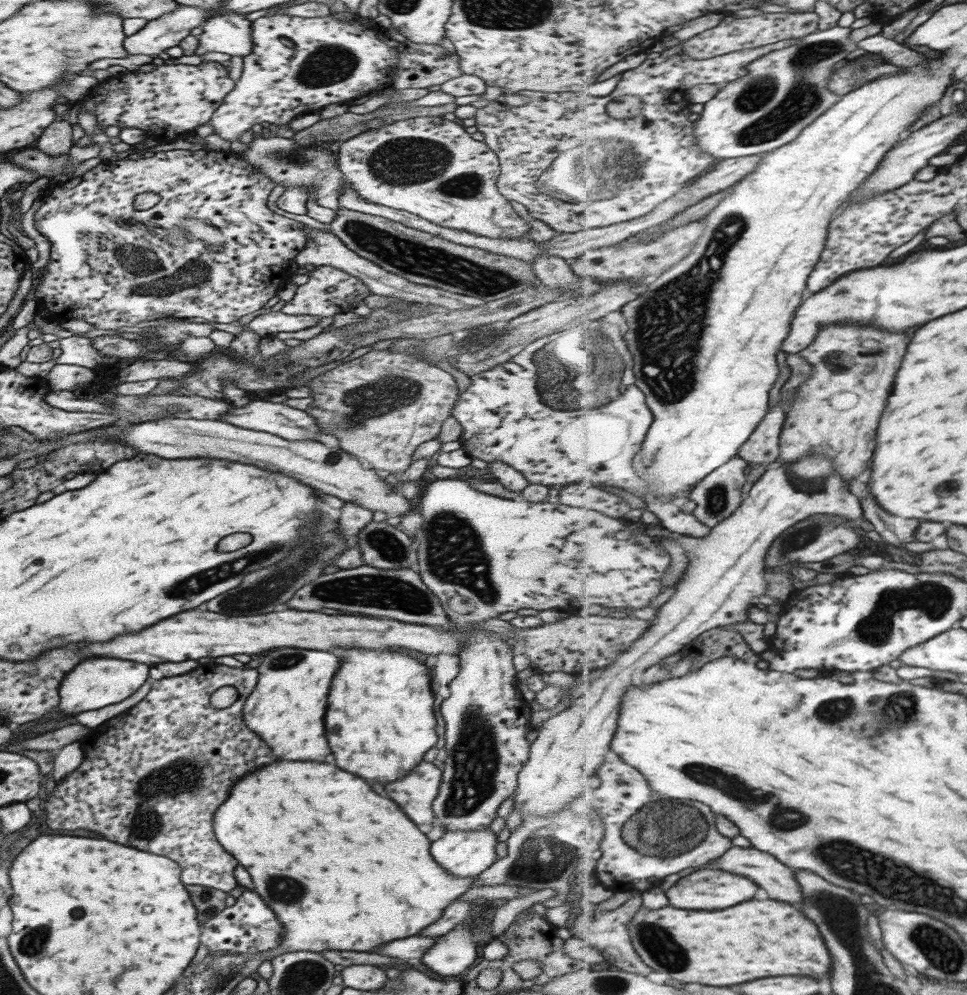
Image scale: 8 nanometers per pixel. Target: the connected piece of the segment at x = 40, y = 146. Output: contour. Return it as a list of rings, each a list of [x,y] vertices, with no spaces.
[[[63,120],[49,123],[32,146],[49,158],[65,154],[72,146],[71,125]]]

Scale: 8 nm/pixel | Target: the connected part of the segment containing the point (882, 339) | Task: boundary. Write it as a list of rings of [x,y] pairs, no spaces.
[[[852,322],[826,324],[816,342],[799,354],[813,366],[815,374],[801,386],[799,398],[803,402],[794,404],[787,414],[780,436],[781,465],[811,453],[823,453],[834,460],[847,488],[851,480],[862,480],[877,446],[875,436],[881,414],[909,342],[907,332],[887,334],[886,329]]]

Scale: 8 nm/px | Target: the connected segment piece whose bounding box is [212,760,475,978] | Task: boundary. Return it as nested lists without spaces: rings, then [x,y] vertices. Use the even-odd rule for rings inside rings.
[[[279,760],[279,762],[271,762],[271,764],[263,766],[263,768],[257,768],[257,770],[249,772],[249,774],[245,774],[239,780],[231,786],[227,800],[222,802],[213,813],[213,835],[221,848],[224,848],[225,852],[233,856],[238,865],[245,868],[246,872],[249,872],[248,875],[252,880],[254,892],[263,900],[265,906],[272,910],[284,930],[282,936],[280,936],[282,941],[279,946],[249,956],[247,963],[243,965],[243,969],[238,973],[244,978],[257,971],[262,962],[271,961],[274,956],[283,954],[283,952],[311,951],[315,953],[320,950],[369,952],[369,950],[377,948],[379,944],[385,944],[385,942],[391,942],[391,940],[397,940],[397,938],[405,938],[405,936],[413,936],[421,928],[425,928],[425,924],[431,924],[434,920],[437,920],[445,906],[455,903],[463,892],[475,887],[474,876],[459,878],[458,876],[449,875],[445,869],[441,869],[433,861],[429,852],[430,841],[417,830],[417,826],[411,820],[405,818],[405,814],[391,800],[377,796],[375,792],[369,790],[369,786],[361,778],[355,778],[355,776],[351,776],[351,774],[331,766],[331,764]]]

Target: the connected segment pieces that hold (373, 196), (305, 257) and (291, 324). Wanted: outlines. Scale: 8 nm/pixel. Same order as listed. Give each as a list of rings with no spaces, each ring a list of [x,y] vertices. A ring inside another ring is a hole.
[[[438,116],[396,120],[348,138],[338,148],[338,167],[342,177],[363,200],[413,213],[445,228],[461,229],[487,238],[527,237],[525,219],[511,209],[509,201],[497,190],[498,159],[484,141],[471,139],[457,120],[449,121]]]
[[[310,226],[302,227],[306,230],[308,239],[305,246],[299,251],[299,254],[294,258],[298,267],[302,267],[304,264],[312,264],[317,266],[331,266],[337,270],[341,270],[358,278],[368,289],[370,294],[375,294],[385,297],[395,297],[401,301],[409,301],[410,303],[422,303],[422,304],[434,304],[435,306],[446,308],[447,310],[463,310],[471,307],[483,307],[485,304],[483,301],[472,296],[463,296],[463,294],[457,294],[441,290],[440,288],[433,288],[433,286],[423,286],[422,284],[415,284],[397,276],[391,274],[383,268],[379,268],[376,264],[373,264],[366,258],[361,258],[358,254],[355,254],[352,250],[349,250],[335,235],[331,232],[323,232],[322,230],[315,230]]]
[[[281,311],[253,316],[247,327],[261,338],[273,337],[277,332],[295,332],[313,326],[320,318],[308,314],[283,314]]]

